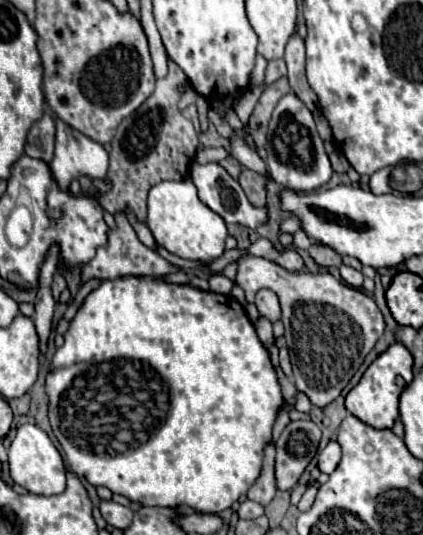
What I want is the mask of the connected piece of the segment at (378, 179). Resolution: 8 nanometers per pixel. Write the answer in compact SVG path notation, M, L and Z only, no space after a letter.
M382 168L376 174L370 176L370 192L372 194L398 194L392 186L390 186L390 172L392 168Z

